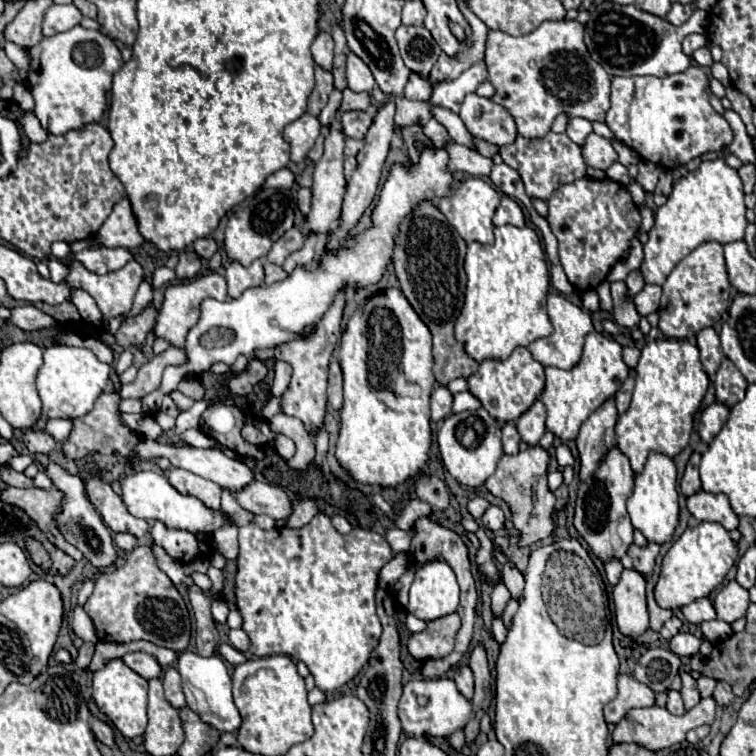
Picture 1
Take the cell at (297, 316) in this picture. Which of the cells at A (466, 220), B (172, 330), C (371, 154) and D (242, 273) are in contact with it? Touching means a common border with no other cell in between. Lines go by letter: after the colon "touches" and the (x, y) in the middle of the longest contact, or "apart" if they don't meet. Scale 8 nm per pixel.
A: touches (449, 193)
B: touches (199, 315)
C: touches (338, 246)
D: touches (244, 291)

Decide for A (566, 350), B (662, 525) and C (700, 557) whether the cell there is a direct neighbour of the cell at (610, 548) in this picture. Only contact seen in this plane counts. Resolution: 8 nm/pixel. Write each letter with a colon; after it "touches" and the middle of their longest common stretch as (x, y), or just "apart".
A: apart
B: touches (626, 504)
C: apart

